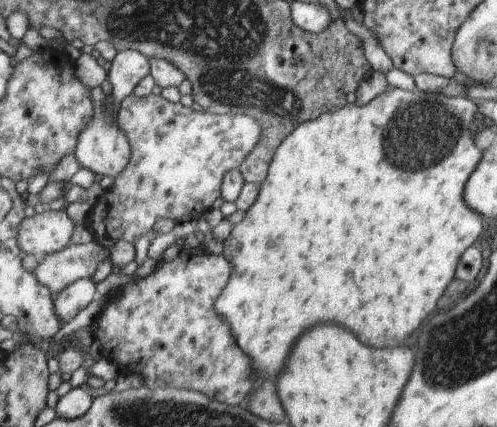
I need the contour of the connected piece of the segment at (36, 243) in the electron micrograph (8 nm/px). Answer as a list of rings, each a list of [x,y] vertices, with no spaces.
[[[46,207],[42,214],[36,213],[21,222],[17,230],[18,244],[26,252],[42,260],[45,256],[66,248],[62,244],[68,245],[72,230],[74,224],[66,216],[66,211],[52,211]]]

